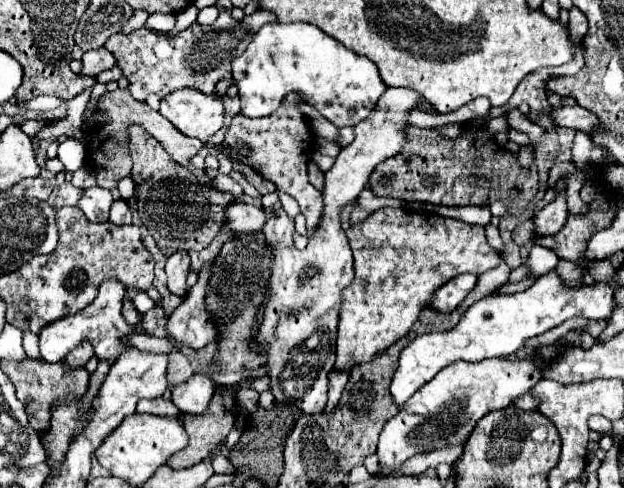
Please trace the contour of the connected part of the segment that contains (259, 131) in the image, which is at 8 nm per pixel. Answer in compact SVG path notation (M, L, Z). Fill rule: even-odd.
M291 93L273 115L261 119L251 119L243 113L233 115L231 125L223 135L223 153L229 153L231 159L247 161L263 179L273 181L279 191L289 193L307 217L307 235L311 235L315 223L319 223L319 215L322 215L323 195L308 178L309 137L301 137L301 123L307 123L307 119L299 109L303 103L299 93Z

